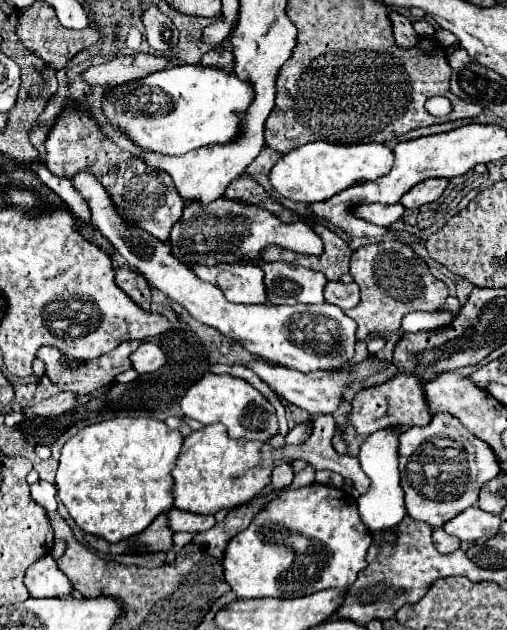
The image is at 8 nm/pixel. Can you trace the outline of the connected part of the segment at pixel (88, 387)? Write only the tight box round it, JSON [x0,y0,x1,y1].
[37,340,141,394]

